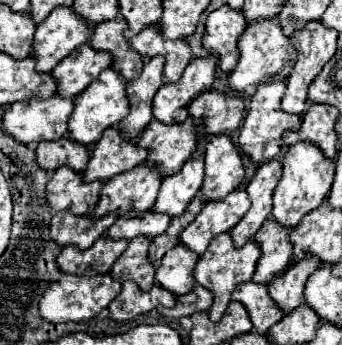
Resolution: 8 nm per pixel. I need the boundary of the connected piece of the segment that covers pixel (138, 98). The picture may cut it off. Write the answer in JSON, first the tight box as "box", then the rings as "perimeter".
{"box":[116,55,164,141],"perimeter":[[[158,55],[144,65],[138,79],[126,83],[130,113],[116,127],[128,141],[136,141],[136,137],[152,121],[152,97],[162,87],[162,67],[164,57]]]}

